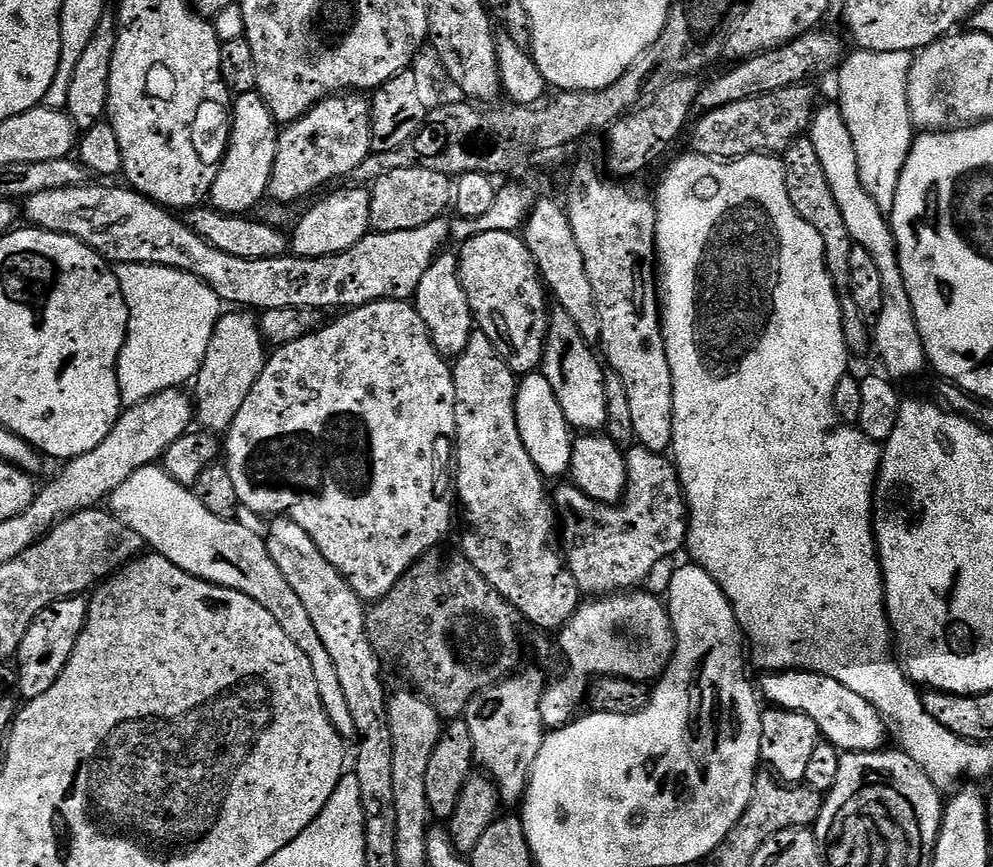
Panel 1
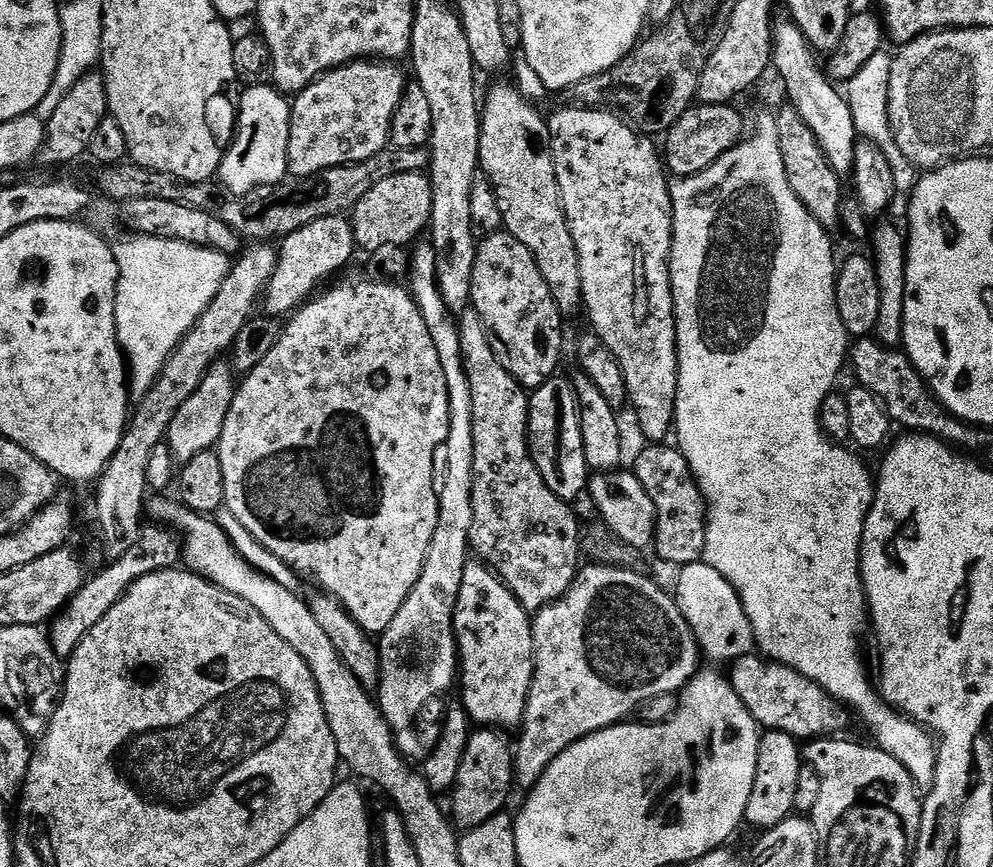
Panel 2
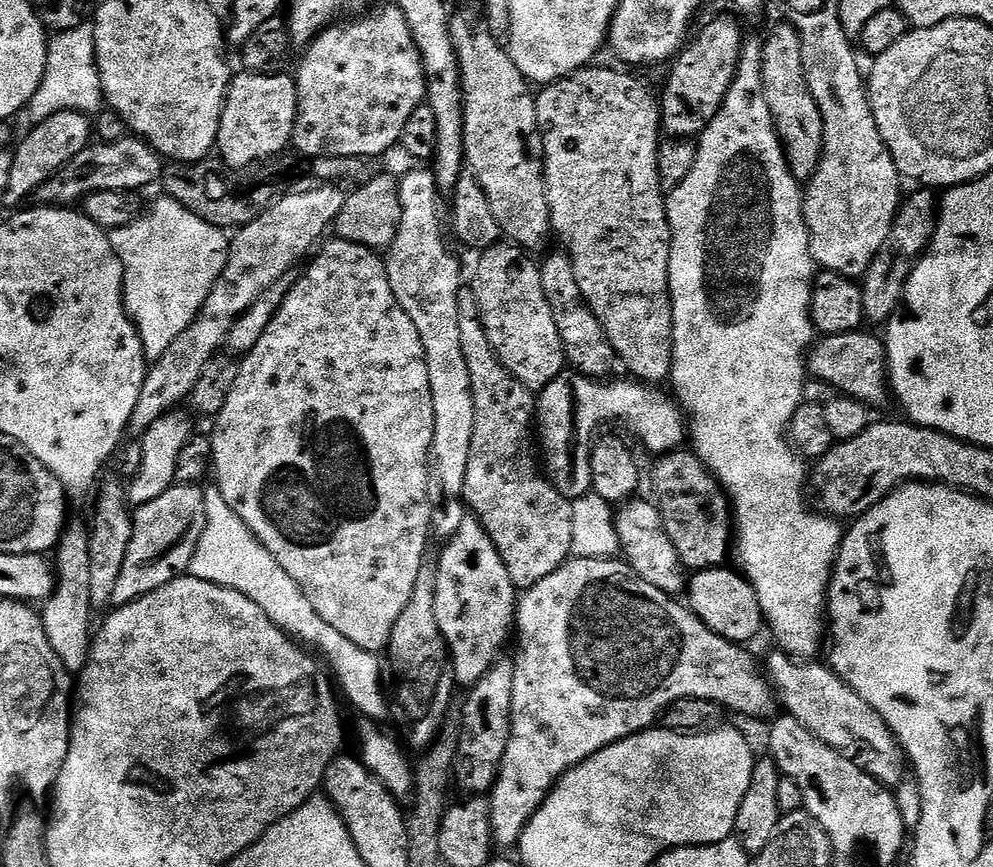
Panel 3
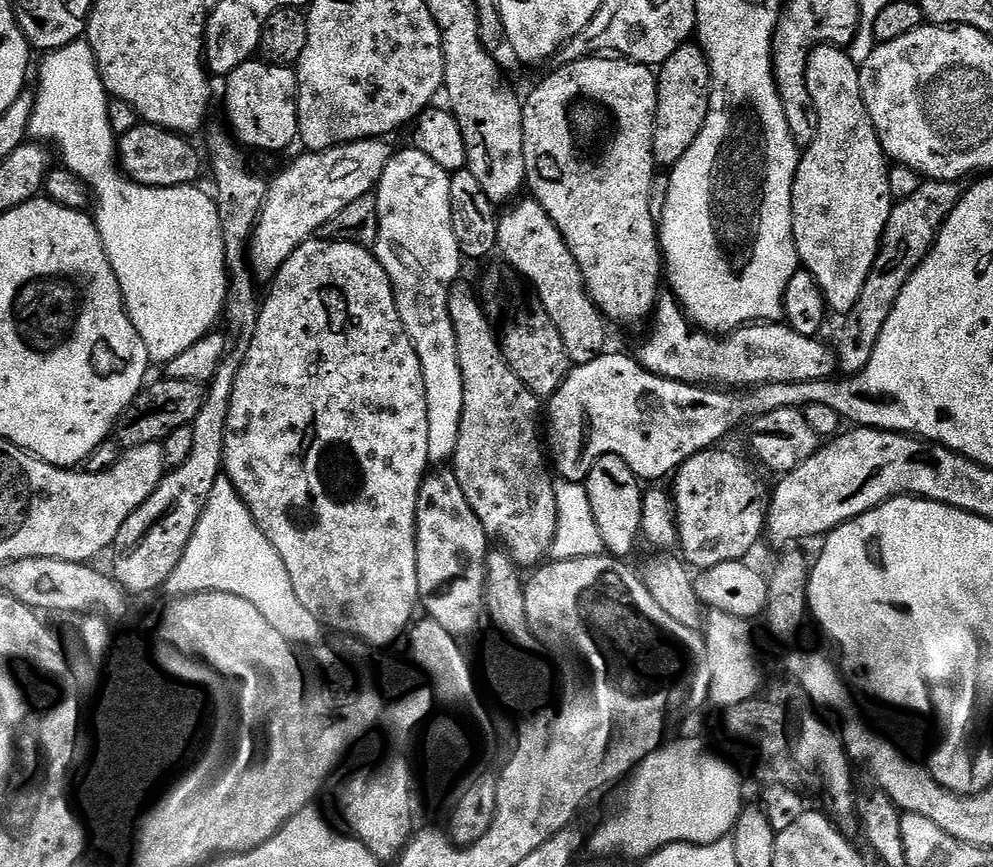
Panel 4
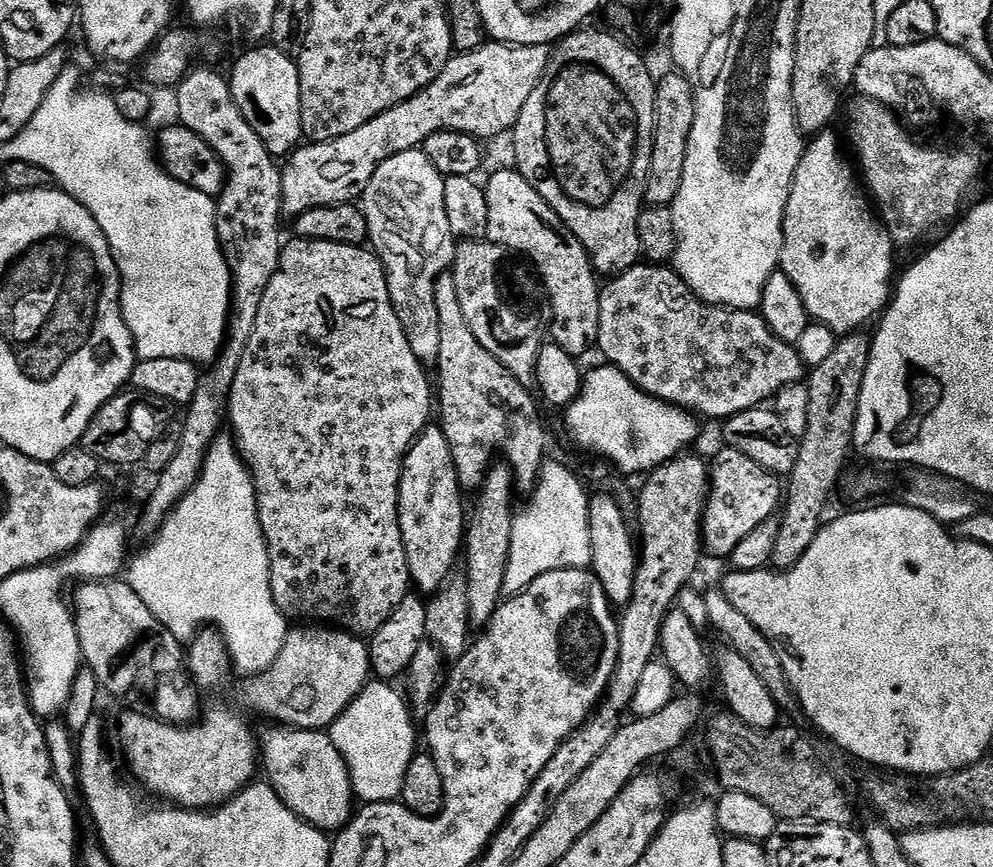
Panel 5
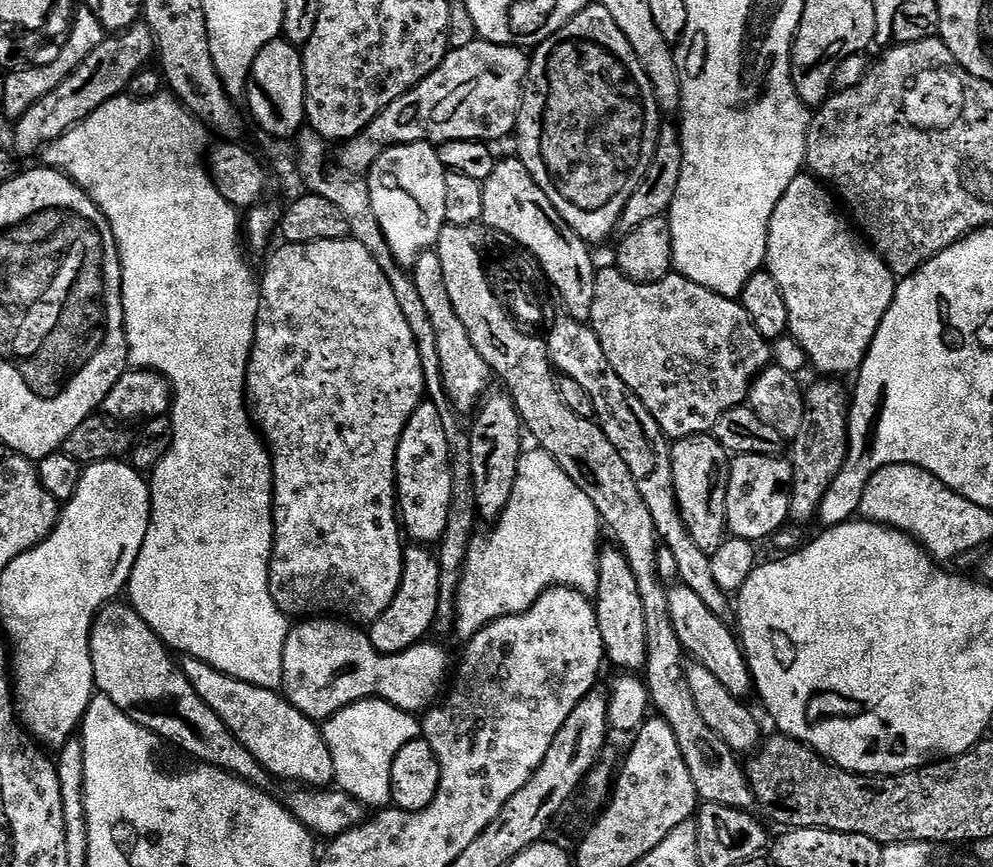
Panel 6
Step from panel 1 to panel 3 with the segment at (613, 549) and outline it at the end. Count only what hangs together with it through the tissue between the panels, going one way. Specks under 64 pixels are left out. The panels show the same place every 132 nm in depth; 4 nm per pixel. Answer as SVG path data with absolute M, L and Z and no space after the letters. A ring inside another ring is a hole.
M695 451L665 452L652 472L654 503L660 509L670 542L678 550L681 565L688 570L719 568L728 556L728 543L733 543L734 528L730 523L730 501L716 479Z

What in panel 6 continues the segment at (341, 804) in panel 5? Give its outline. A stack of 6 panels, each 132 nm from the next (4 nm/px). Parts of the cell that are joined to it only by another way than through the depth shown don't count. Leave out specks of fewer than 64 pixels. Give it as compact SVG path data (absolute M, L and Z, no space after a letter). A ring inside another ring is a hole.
M200 660L183 661L182 667L186 678L190 678L190 686L194 686L198 698L202 698L202 702L206 702L222 722L226 722L234 738L238 738L238 742L258 758L269 777L293 780L293 785L313 790L327 789L335 781L334 758L330 758L330 746L326 746L317 721L302 714L302 710L295 708L279 691L242 682L236 676L219 672L212 663Z

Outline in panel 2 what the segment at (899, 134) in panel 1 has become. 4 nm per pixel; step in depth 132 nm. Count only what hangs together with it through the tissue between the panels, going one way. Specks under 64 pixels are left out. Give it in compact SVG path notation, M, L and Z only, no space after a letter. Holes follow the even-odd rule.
M881 50L854 74L854 78L847 81L846 99L850 106L850 114L854 114L854 126L857 137L863 138L867 143L874 144L884 152L890 166L892 167L893 182L896 188L892 191L892 200L888 203L888 212L891 215L907 217L908 207L912 201L912 189L916 186L918 179L917 169L912 167L910 161L898 150L896 140L892 137L892 127L888 118L888 90L890 88L890 66L892 56L887 51Z

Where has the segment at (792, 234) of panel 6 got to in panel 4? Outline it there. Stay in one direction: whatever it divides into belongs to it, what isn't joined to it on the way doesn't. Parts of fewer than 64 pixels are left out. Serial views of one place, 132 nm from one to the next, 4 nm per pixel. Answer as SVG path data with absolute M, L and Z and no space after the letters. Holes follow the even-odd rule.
M824 44L820 48L815 48L809 54L808 65L806 66L806 90L810 90L810 102L814 102L814 110L818 110L818 138L814 138L814 142L810 142L810 146L803 149L800 165L794 178L794 186L792 187L794 240L796 242L796 249L800 255L803 271L808 272L814 278L814 282L818 282L818 286L824 295L824 301L827 302L829 309L833 313L840 312L840 314L847 314L855 306L855 303L858 302L858 294L862 294L862 286L866 286L866 278L870 278L870 270L878 258L880 244L884 240L884 231L890 222L890 214L892 213L894 203L894 197L890 190L890 178L888 177L890 161L884 155L882 142L874 130L874 122L864 105L862 82L860 81L860 65L854 63L849 58L847 51L843 47Z

